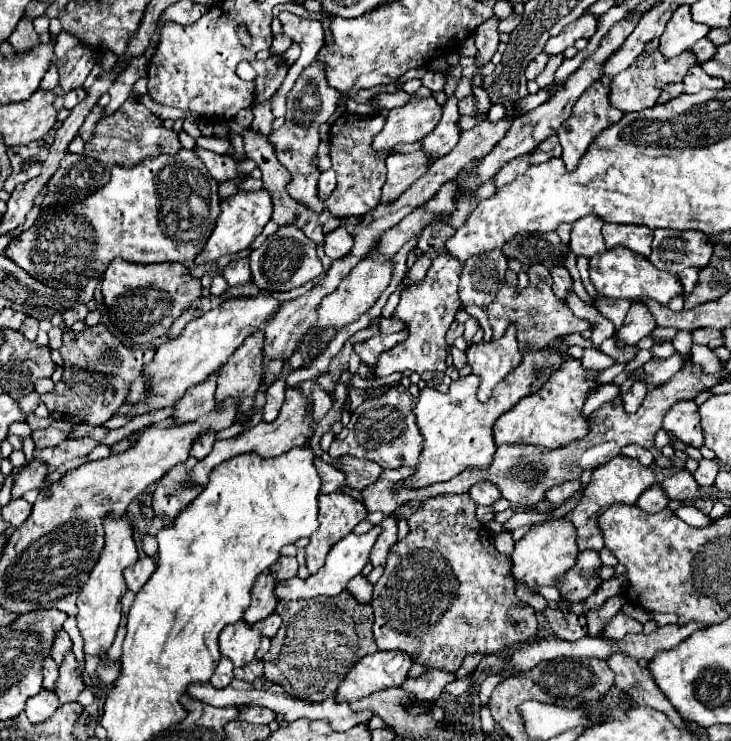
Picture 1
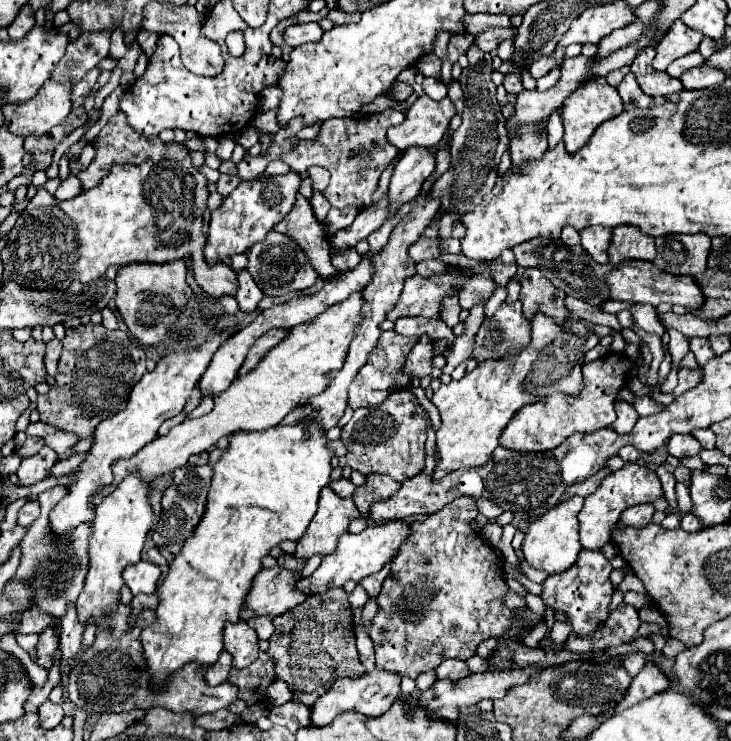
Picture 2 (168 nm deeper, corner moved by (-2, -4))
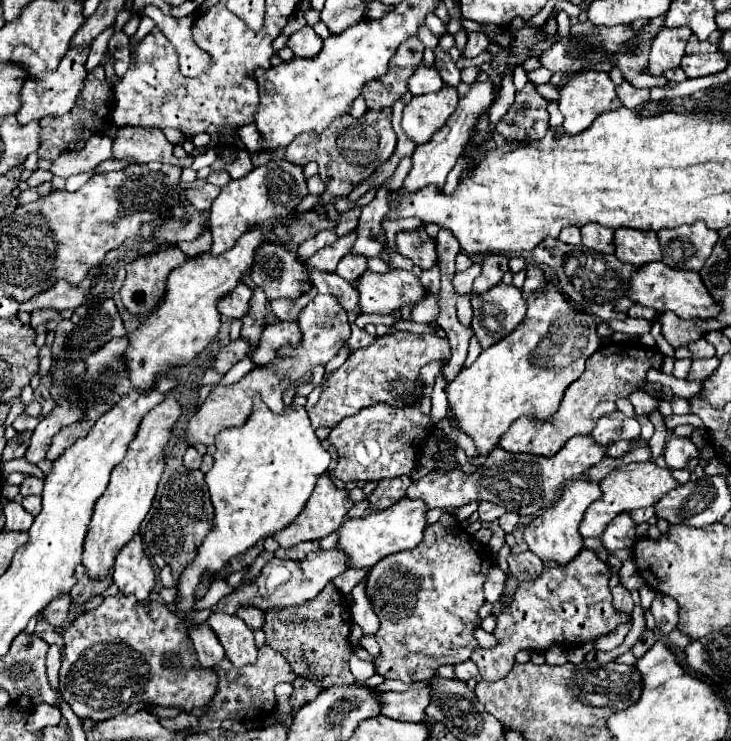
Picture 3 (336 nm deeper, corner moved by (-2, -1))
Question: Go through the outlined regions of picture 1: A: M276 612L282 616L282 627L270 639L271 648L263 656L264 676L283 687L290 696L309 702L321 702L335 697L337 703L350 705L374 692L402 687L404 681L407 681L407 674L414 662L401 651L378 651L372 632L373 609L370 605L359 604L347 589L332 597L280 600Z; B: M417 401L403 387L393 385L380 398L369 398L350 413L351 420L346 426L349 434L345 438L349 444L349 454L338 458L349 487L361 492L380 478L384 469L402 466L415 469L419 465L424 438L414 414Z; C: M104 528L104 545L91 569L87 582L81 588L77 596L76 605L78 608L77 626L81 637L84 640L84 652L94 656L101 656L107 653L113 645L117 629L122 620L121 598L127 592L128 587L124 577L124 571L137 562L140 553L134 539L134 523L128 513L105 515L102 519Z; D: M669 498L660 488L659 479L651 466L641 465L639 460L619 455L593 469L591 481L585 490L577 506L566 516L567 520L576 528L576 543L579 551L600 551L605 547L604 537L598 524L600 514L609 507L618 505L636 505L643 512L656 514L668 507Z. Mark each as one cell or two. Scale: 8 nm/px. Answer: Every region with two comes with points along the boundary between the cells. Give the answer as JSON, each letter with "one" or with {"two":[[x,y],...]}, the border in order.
{"A":{"two":[[377,651],[359,659],[344,674],[342,680],[335,688],[334,696]]},"B":{"two":[[348,455],[371,459],[384,468]]},"C":"one","D":{"two":[[658,482],[647,488],[636,499],[636,504]]}}

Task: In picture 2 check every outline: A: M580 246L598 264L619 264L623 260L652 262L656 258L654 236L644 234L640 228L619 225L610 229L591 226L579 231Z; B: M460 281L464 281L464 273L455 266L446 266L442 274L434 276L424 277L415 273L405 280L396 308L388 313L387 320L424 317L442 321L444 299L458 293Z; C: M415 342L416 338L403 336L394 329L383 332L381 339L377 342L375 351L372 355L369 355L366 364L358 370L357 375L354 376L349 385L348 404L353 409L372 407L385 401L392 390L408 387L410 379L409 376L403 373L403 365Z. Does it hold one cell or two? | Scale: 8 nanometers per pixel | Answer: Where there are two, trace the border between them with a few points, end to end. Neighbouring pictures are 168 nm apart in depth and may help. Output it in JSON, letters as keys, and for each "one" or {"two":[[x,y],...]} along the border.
{"A":{"two":[[612,229],[606,249],[609,262]]},"B":"one","C":"one"}

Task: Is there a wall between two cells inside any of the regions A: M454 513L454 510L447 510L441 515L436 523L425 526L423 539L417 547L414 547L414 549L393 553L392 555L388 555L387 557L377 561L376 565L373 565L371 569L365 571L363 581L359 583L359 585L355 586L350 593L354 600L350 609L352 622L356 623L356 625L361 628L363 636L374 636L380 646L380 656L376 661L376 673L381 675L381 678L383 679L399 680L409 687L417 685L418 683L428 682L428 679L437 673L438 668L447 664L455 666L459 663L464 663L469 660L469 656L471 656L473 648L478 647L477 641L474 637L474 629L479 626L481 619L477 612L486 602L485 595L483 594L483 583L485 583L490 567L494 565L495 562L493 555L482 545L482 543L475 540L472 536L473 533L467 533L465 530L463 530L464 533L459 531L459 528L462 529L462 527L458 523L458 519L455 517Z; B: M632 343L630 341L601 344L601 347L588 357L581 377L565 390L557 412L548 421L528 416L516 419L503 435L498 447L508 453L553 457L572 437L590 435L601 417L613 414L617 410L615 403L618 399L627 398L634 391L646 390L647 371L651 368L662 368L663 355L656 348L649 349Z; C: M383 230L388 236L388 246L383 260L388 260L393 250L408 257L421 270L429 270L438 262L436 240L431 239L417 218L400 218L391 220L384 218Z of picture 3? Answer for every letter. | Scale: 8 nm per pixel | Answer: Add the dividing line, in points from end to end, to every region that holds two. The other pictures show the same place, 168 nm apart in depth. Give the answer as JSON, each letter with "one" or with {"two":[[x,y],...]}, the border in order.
{"A":{"two":[[363,581],[365,595],[376,614],[379,624],[375,635]]},"B":"one","C":{"two":[[421,226],[412,229],[402,229],[394,237],[396,249]]}}

